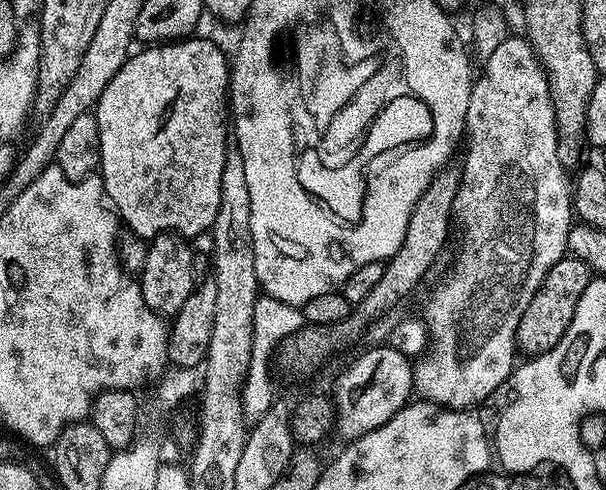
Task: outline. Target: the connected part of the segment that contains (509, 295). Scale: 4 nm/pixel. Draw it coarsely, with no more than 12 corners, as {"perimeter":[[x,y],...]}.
{"perimeter":[[504,38],[472,82],[468,249],[428,305],[434,405],[512,374],[574,224],[548,75]]}

